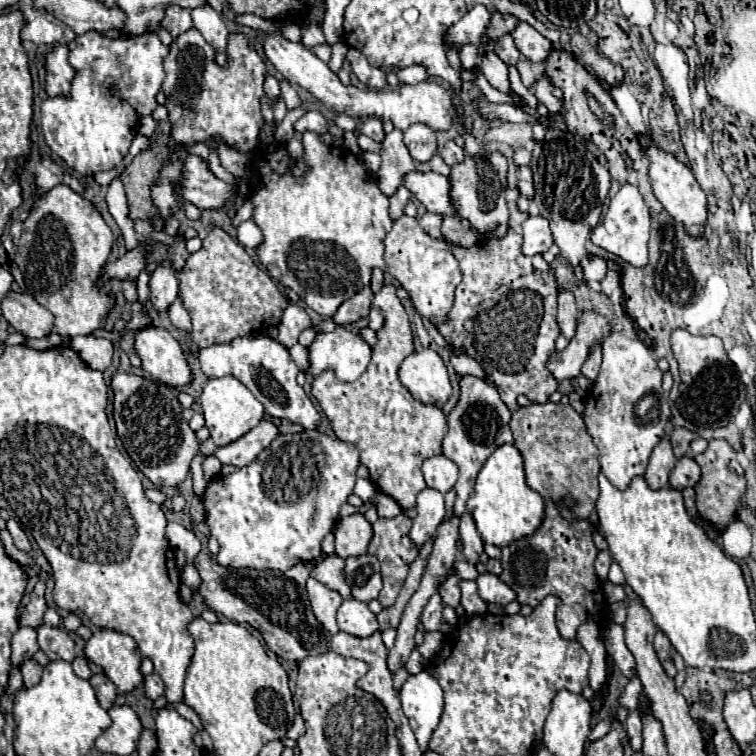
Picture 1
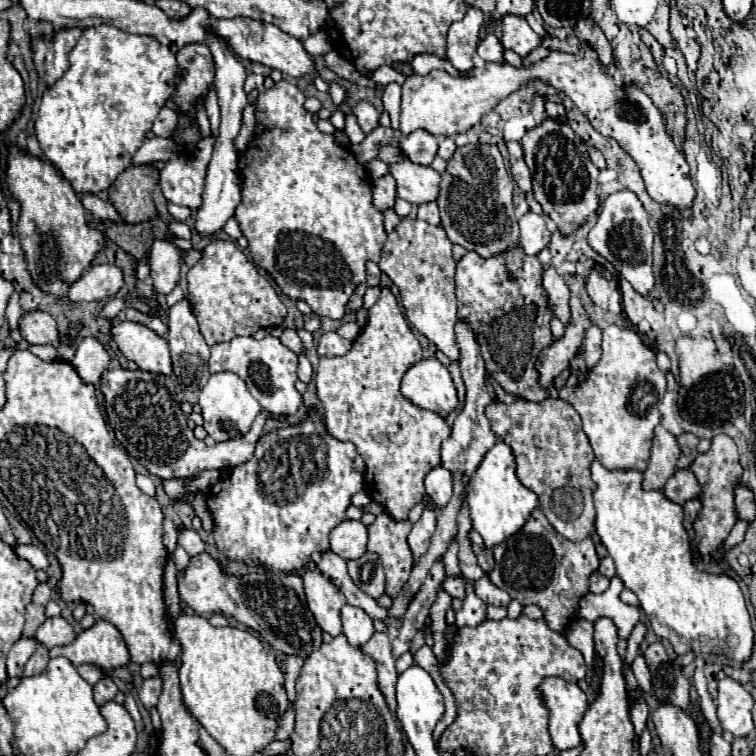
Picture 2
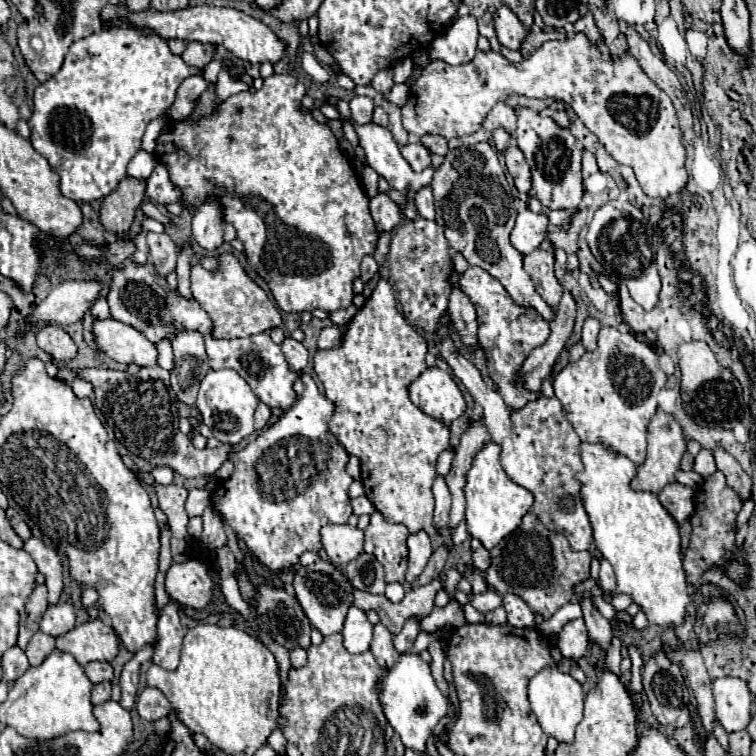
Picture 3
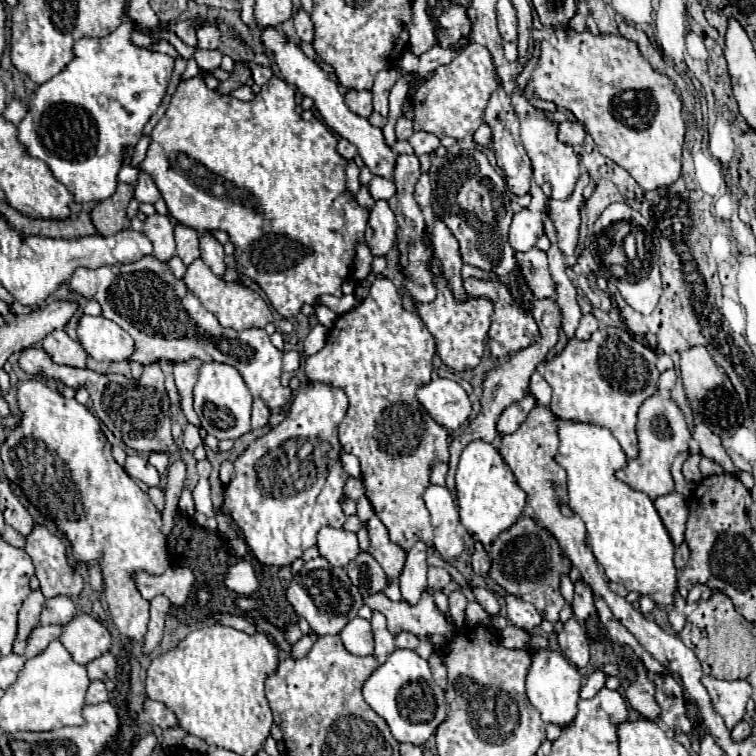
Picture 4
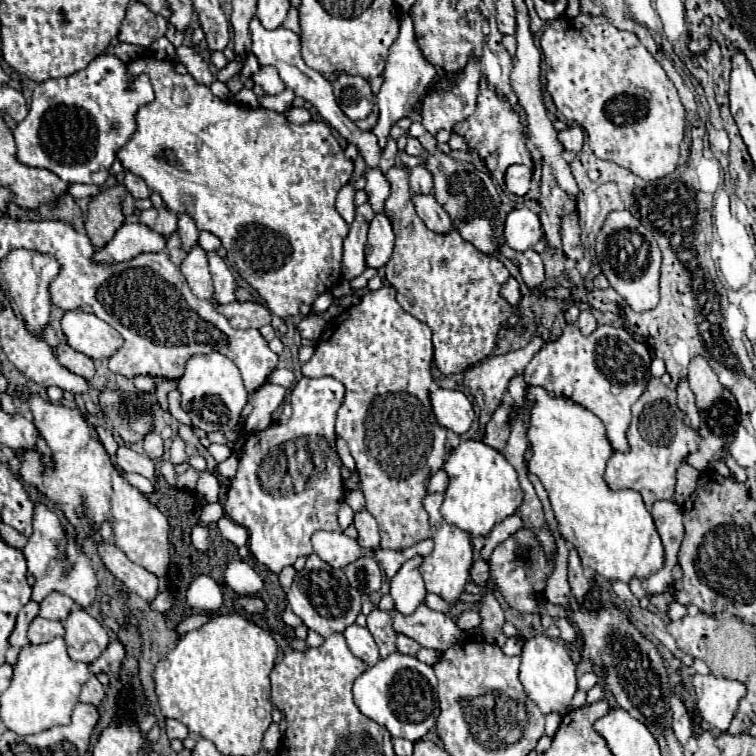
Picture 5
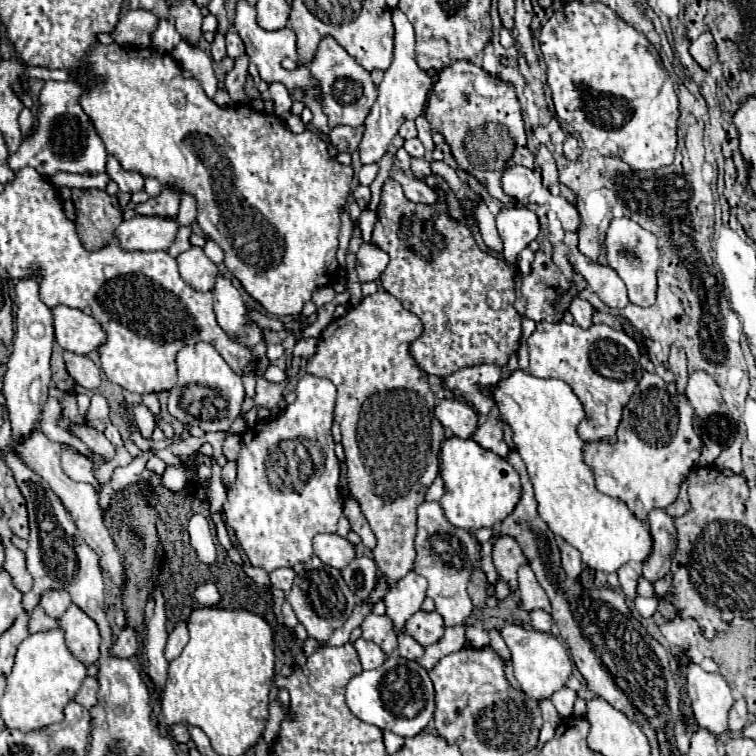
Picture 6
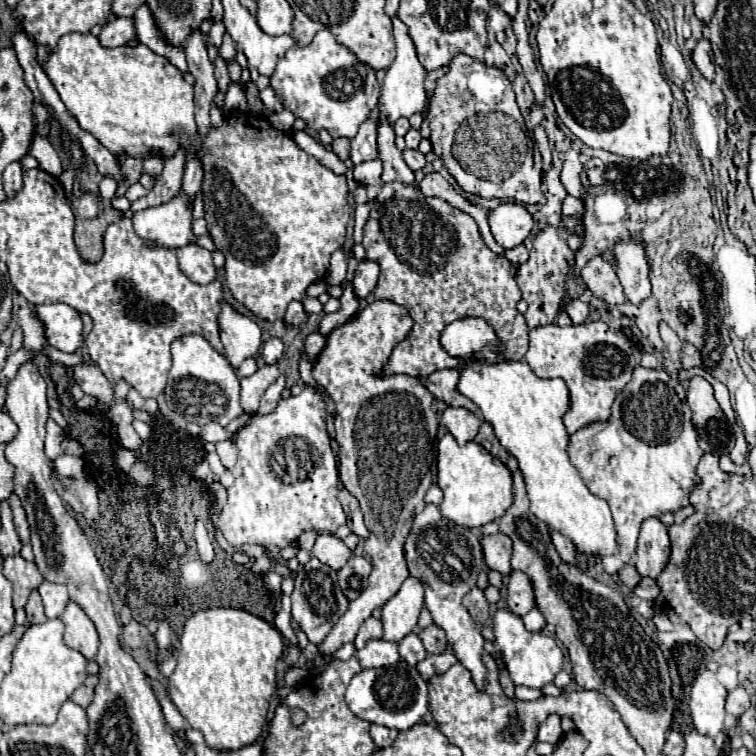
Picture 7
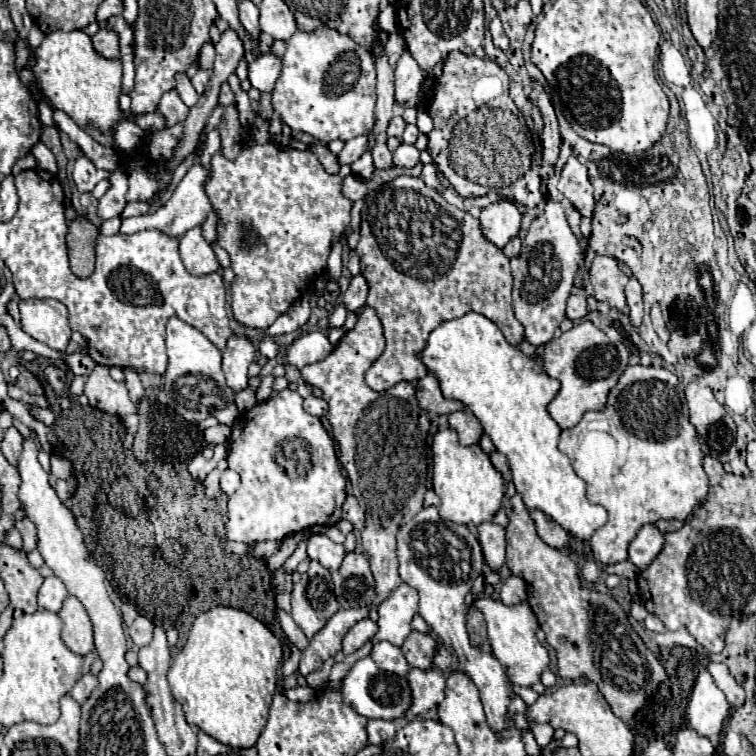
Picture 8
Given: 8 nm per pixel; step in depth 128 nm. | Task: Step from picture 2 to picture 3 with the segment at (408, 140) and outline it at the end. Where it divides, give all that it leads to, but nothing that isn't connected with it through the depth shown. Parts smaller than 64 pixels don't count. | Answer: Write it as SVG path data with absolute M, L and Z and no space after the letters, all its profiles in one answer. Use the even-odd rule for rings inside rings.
M410 142L402 146L400 152L410 162L412 170L424 170L430 166L430 150L422 142Z

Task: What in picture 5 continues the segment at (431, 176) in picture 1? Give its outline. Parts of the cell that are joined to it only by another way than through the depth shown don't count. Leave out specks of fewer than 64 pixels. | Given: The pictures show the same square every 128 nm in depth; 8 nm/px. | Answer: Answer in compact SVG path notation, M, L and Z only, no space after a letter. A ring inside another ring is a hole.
M256 18L250 22L250 34L252 34L252 52L258 56L260 64L262 64L262 66L274 66L274 68L278 70L280 78L284 80L286 88L290 88L296 96L308 100L308 102L318 110L318 114L320 114L342 138L346 138L350 144L354 144L354 146L360 150L360 154L362 154L362 158L364 158L364 162L366 162L368 168L378 168L378 160L380 160L378 138L374 136L372 130L360 130L360 128L354 124L354 120L350 120L350 118L340 110L340 106L338 106L338 102L336 102L336 98L334 98L332 84L330 84L322 74L318 74L318 72L312 70L310 66L306 66L306 62L302 60L300 38L298 38L292 30L288 30L288 28L284 28L284 26L278 26L278 28L274 28L274 30L266 30Z

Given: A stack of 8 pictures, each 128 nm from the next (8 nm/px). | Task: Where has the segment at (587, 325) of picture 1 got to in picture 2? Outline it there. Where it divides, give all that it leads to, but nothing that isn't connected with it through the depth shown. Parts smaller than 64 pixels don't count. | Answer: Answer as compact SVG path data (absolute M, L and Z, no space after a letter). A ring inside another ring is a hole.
M576 296L570 298L570 308L572 308L572 318L570 318L570 326L566 326L566 336L560 338L560 340L556 340L546 350L542 350L542 354L538 354L540 382L546 388L552 386L554 378L564 368L568 368L570 360L582 350L588 314L586 314L582 302Z

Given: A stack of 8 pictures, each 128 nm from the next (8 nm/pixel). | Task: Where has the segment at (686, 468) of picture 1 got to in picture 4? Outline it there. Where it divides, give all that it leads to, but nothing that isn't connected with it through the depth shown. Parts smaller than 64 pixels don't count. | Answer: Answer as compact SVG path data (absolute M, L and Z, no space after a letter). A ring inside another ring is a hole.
M678 492L660 496L654 500L654 506L664 522L664 526L668 528L668 534L672 538L672 542L678 546L684 540L684 528L686 528L686 518L688 518L688 506L686 506L686 498Z

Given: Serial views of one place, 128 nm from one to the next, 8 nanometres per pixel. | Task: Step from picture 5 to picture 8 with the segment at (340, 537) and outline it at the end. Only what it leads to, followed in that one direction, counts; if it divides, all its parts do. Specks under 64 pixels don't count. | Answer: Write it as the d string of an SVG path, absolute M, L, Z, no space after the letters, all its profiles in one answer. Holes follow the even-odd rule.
M312 534L308 538L308 556L310 560L318 560L324 568L334 572L340 568L346 550L342 544L332 542L326 534Z

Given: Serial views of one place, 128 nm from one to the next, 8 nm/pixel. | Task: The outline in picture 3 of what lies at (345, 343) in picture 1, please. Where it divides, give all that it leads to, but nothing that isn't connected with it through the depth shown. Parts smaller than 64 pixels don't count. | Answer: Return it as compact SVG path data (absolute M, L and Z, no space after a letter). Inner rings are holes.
M330 326L330 328L324 328L318 336L318 350L330 350L330 348L336 348L340 346L342 342L342 332L338 330L338 326Z

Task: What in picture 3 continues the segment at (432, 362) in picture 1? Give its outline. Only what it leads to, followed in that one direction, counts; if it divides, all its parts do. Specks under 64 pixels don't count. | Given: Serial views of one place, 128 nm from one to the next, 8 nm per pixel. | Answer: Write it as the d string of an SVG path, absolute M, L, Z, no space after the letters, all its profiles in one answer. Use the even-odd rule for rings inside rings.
M438 366L426 368L410 386L410 400L428 416L450 424L466 412L466 402L452 376Z

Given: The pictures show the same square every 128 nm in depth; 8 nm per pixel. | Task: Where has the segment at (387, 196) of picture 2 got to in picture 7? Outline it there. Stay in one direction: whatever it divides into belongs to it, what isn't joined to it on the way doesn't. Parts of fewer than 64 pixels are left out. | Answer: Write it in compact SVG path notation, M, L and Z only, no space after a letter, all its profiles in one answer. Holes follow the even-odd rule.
M364 258L358 268L356 268L356 274L354 274L354 290L356 290L356 296L358 298L364 298L368 296L374 288L376 288L376 280L378 280L378 274L380 274L380 266L368 258Z

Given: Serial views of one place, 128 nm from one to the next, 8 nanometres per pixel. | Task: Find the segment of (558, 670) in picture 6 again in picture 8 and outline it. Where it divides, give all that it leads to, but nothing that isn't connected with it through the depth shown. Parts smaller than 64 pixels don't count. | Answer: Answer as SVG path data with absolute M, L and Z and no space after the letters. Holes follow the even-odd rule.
M476 598L474 606L478 606L478 610L482 610L486 616L488 640L490 640L492 652L504 666L508 678L518 686L532 686L540 682L542 672L550 666L550 654L548 654L548 648L536 638L538 624L530 606L528 604L506 606L492 598Z

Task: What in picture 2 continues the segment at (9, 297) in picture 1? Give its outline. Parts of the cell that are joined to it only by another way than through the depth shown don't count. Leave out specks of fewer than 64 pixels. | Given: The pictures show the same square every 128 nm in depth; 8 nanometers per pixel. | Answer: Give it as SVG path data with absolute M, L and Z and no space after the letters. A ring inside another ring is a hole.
M44 310L26 312L20 318L20 334L30 344L58 344L60 340L54 318Z

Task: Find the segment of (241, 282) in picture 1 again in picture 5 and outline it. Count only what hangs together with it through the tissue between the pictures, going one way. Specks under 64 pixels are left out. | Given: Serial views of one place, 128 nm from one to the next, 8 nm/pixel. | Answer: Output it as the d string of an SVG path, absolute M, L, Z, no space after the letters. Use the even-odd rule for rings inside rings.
M198 246L194 248L186 260L182 262L182 274L188 282L188 286L192 288L192 292L202 298L202 300L212 300L214 298L214 286L212 286L212 278L210 278L210 270L208 270L208 262L206 262L206 252ZM246 302L246 306L214 306L222 316L228 318L232 328L262 328L270 324L270 310L258 302Z

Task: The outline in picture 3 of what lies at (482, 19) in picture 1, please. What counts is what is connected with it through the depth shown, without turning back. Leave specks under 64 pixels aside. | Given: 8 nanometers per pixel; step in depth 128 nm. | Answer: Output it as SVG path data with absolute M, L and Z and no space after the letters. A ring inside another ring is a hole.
M472 14L456 18L444 36L438 36L430 46L432 60L444 60L446 64L466 64L476 54L478 24Z

